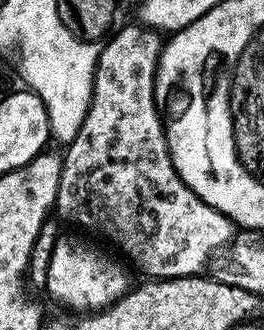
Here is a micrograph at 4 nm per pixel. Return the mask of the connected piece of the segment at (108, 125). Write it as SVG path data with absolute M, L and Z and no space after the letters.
M141 22L130 24L127 28L120 28L101 45L98 53L98 65L94 71L94 93L92 94L92 102L88 106L88 114L84 118L84 126L80 126L80 134L76 134L74 141L65 145L64 155L62 156L62 173L60 174L60 182L58 183L56 212L59 212L70 224L79 224L80 227L87 228L90 232L99 232L100 235L107 236L123 252L121 255L131 265L134 263L140 271L147 272L147 277L171 280L172 278L180 278L181 276L200 276L207 271L208 265L215 259L216 254L221 253L235 239L236 225L234 221L230 220L220 210L208 206L208 202L201 200L183 182L170 157L168 142L166 141L164 116L160 111L159 101L154 99L154 83L156 82L156 70L158 69L158 55L162 52L163 37L155 29L148 28Z

